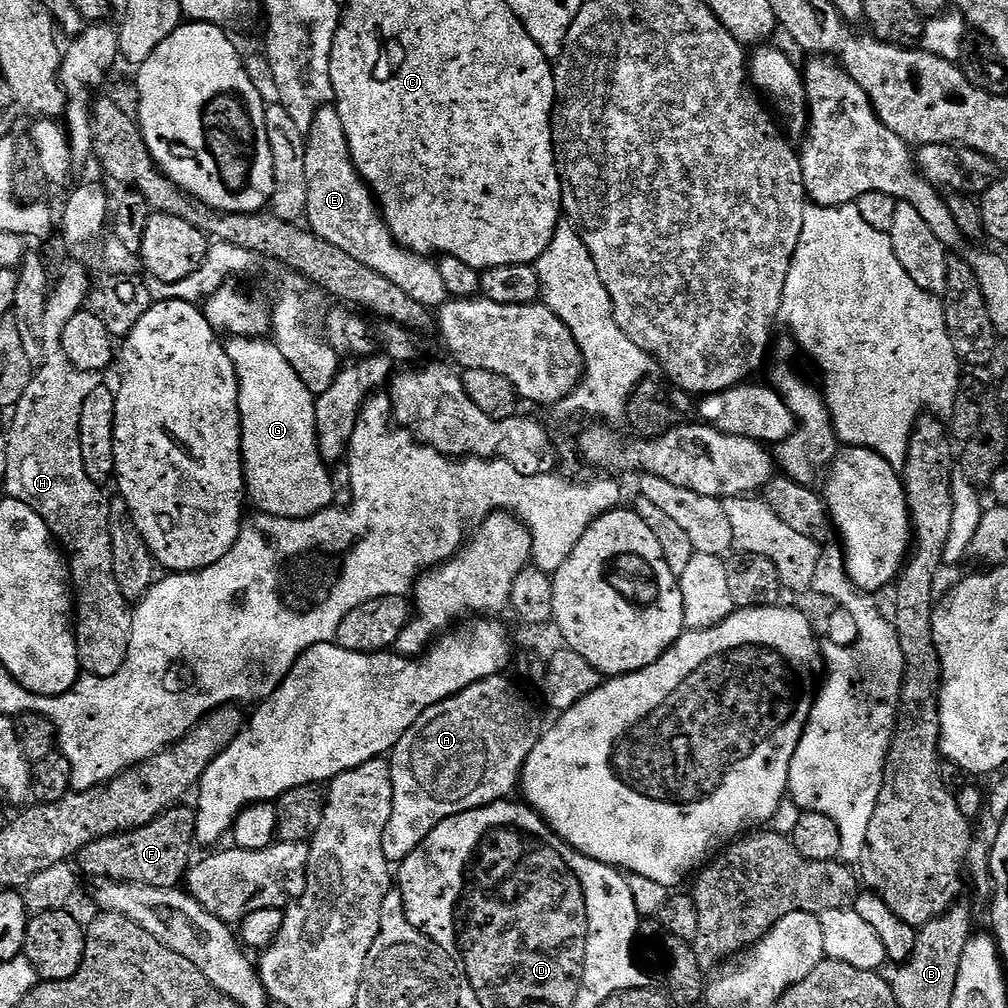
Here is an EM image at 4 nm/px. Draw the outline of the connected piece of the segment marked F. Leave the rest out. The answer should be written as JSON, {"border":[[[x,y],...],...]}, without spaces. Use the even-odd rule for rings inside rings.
{"border":[[[184,807],[166,810],[154,818],[154,822],[141,828],[90,842],[80,851],[79,871],[96,880],[117,880],[123,884],[145,884],[159,888],[177,887],[187,877],[194,860],[192,848],[196,844],[196,813],[191,807]]]}

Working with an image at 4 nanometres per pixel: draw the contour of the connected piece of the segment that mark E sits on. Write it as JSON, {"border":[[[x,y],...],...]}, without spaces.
{"border":[[[335,106],[318,110],[312,128],[306,134],[304,161],[308,187],[307,227],[311,228],[314,234],[318,234],[318,238],[326,238],[326,242],[338,246],[338,250],[358,258],[358,262],[370,266],[370,270],[374,270],[377,274],[383,274],[389,282],[395,282],[400,289],[406,290],[406,294],[410,294],[410,298],[414,298],[414,302],[422,302],[422,306],[433,310],[440,309],[450,297],[445,283],[442,282],[442,273],[438,270],[437,261],[426,256],[417,256],[416,253],[406,250],[394,238],[394,234],[390,234],[388,224],[384,221],[384,213],[380,211],[380,206],[372,195],[372,189],[364,183],[360,171],[354,166],[346,134],[342,130],[342,118],[338,118]]]}

